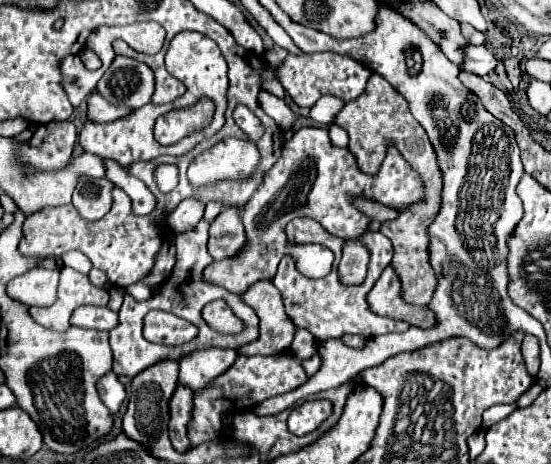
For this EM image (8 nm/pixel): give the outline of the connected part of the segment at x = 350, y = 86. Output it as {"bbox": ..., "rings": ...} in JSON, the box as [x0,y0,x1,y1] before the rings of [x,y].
{"bbox":[277,52,371,108],"rings":[[[323,52],[323,54],[303,53],[302,55],[289,54],[283,62],[283,66],[279,68],[277,76],[279,76],[283,88],[289,92],[290,96],[293,96],[295,104],[301,108],[311,108],[325,94],[337,96],[343,102],[355,100],[365,90],[365,82],[371,76],[371,70],[365,64],[355,62],[353,58],[331,54],[331,52]]]}

